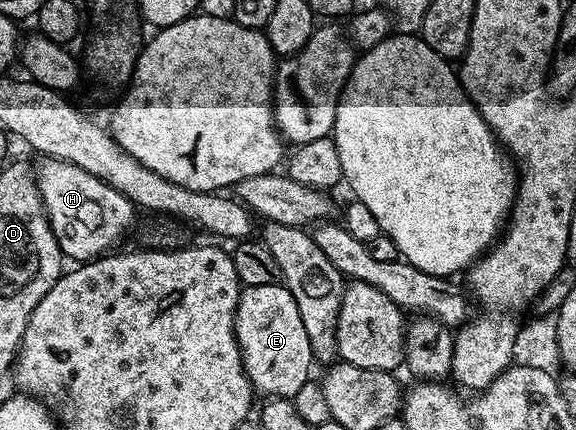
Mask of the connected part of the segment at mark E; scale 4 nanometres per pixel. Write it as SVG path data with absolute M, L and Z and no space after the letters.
M282 284L245 286L238 293L234 333L242 351L242 361L255 393L266 398L292 398L304 382L311 379L310 364L315 363L308 330L300 319L296 298Z

